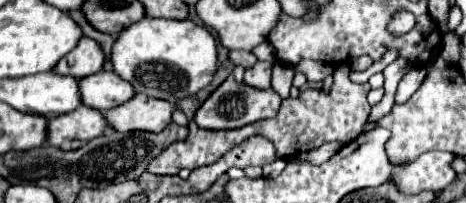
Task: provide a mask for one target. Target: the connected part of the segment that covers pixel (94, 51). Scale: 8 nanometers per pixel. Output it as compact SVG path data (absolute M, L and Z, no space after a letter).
M82 37L76 49L72 49L72 53L68 53L58 61L54 71L82 79L102 71L104 61L106 61L106 55L102 45L90 37Z

